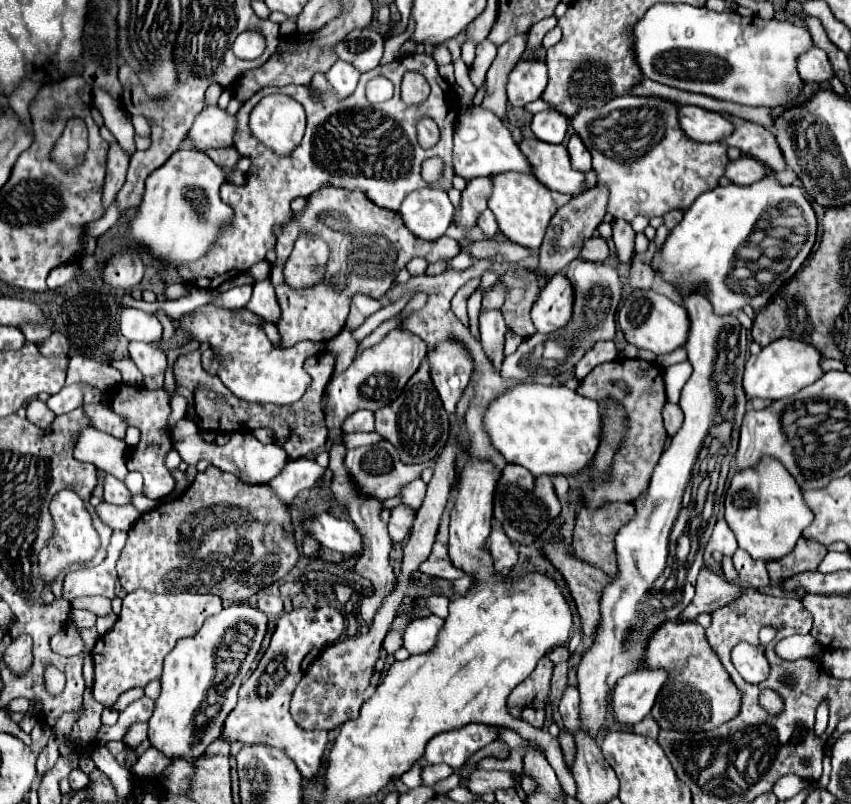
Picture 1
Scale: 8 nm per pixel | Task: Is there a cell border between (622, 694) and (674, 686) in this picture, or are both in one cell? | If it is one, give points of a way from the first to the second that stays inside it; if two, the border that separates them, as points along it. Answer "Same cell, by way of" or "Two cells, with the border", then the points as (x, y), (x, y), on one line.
Two cells, with the border (642, 668), (659, 668), (668, 673), (667, 680), (656, 698), (651, 714)

